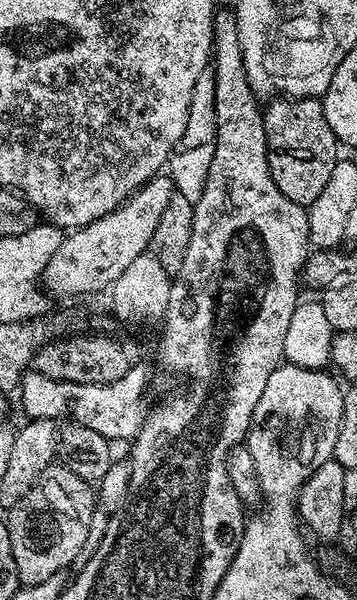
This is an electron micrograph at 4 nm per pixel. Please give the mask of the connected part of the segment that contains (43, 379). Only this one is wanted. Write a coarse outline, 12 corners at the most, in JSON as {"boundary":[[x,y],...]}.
{"boundary":[[148,368],[109,384],[24,373],[28,420],[71,422],[131,442],[150,411]]}

